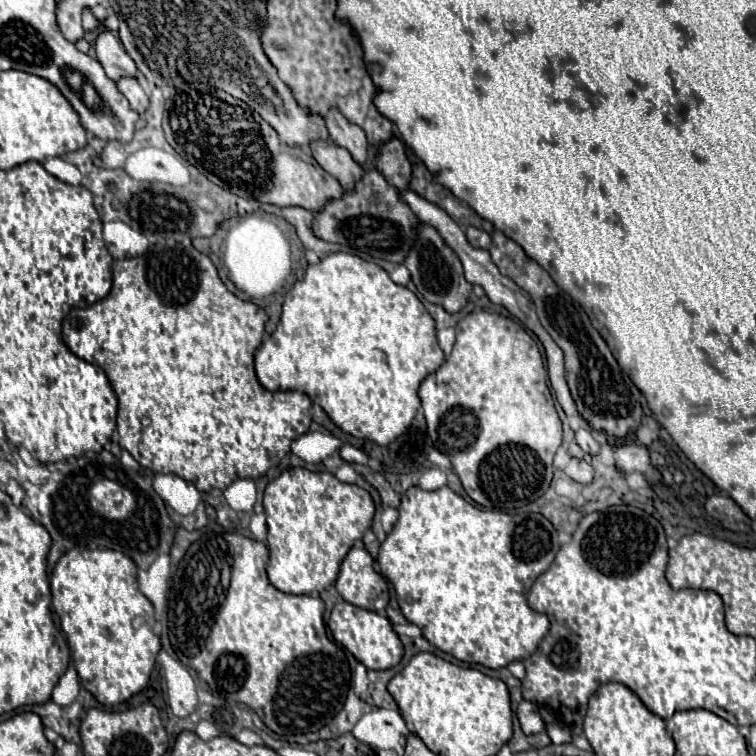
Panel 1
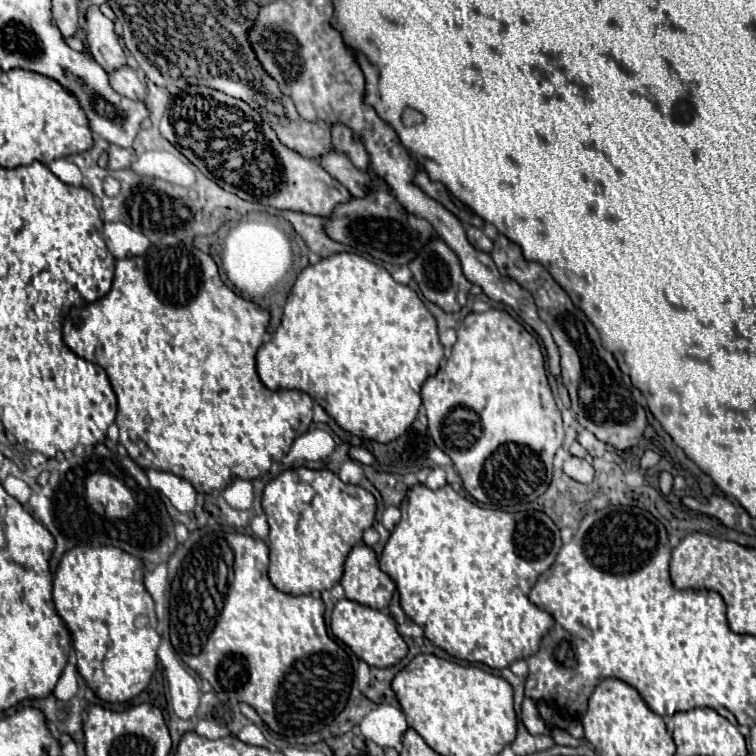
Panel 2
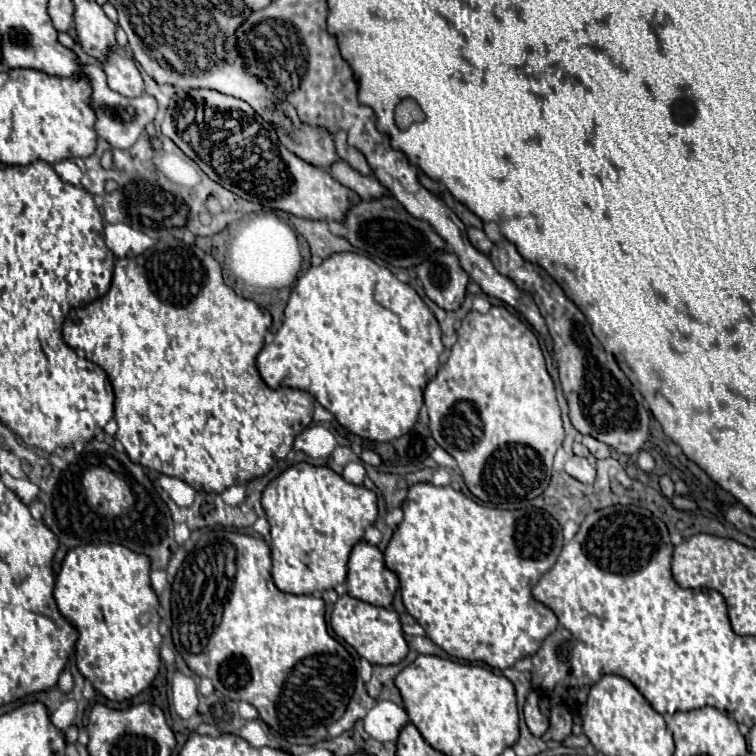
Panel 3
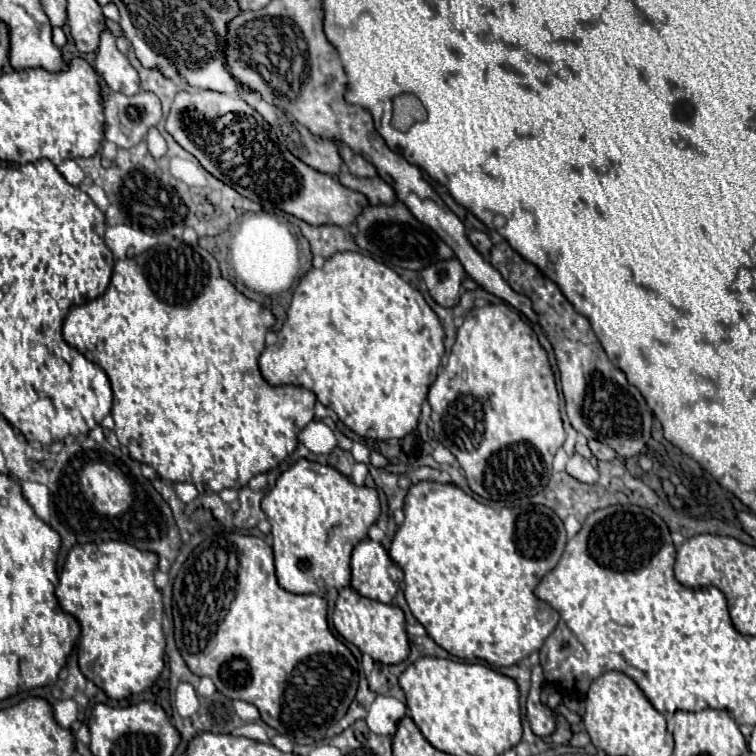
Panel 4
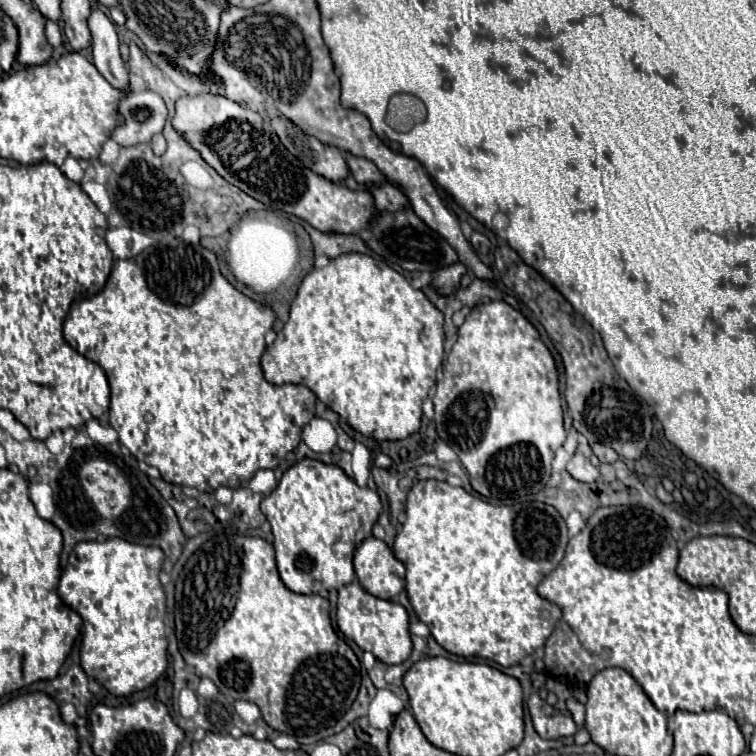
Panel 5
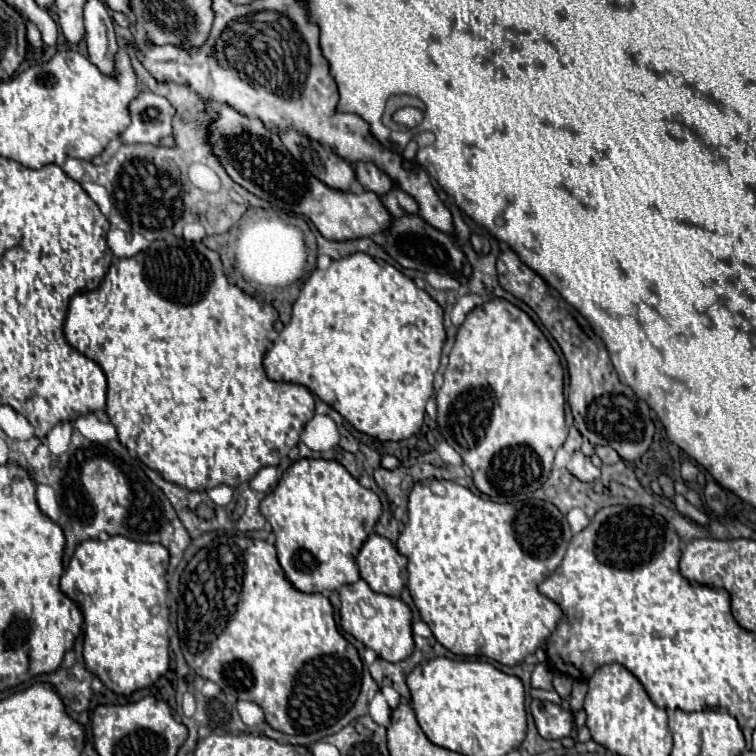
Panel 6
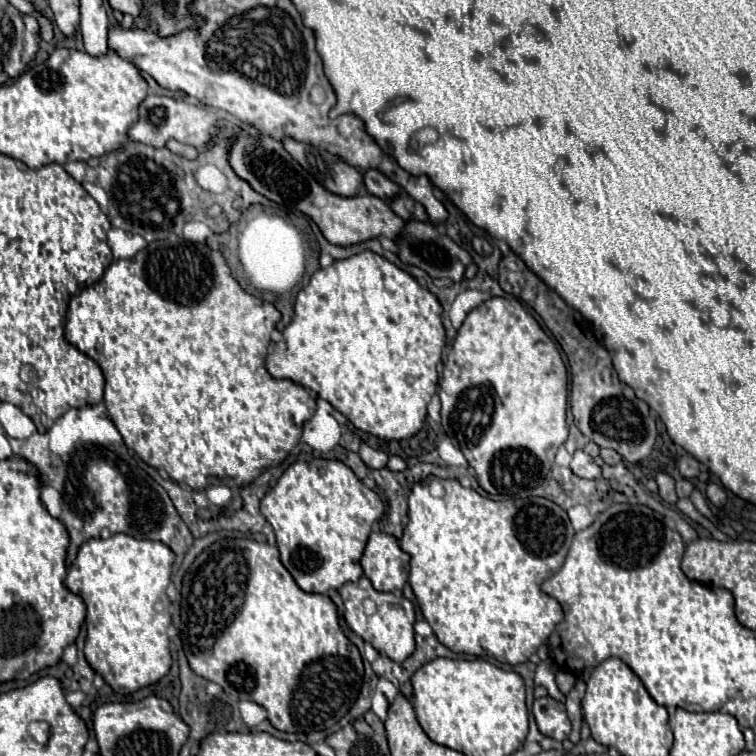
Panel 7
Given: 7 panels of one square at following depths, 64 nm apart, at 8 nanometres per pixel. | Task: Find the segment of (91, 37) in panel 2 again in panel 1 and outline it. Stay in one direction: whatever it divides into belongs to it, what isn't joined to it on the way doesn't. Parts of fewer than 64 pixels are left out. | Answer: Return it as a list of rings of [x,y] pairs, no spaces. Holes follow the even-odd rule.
[[[108,30],[98,34],[98,38],[96,38],[96,56],[110,80],[116,82],[124,76],[136,78],[134,60],[124,52],[124,46],[120,44],[120,40],[114,34],[110,34]]]

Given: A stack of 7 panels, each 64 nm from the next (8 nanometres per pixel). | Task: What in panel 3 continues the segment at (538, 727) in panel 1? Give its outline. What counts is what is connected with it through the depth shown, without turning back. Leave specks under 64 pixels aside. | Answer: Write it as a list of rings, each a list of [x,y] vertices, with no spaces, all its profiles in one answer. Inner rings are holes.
[[[530,692],[528,698],[526,698],[526,704],[524,704],[524,720],[526,720],[528,730],[534,736],[542,736],[546,732],[546,728],[548,728],[548,718],[538,708],[538,694],[536,692]]]

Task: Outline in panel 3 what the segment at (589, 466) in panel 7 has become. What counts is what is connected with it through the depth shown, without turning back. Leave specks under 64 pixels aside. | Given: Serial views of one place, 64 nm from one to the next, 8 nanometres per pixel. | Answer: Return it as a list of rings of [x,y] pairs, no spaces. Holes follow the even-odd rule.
[[[572,456],[572,458],[566,462],[564,472],[570,474],[572,478],[580,480],[582,484],[592,484],[594,478],[596,478],[594,466],[590,466],[590,462],[588,462],[586,458],[580,458],[580,456]]]

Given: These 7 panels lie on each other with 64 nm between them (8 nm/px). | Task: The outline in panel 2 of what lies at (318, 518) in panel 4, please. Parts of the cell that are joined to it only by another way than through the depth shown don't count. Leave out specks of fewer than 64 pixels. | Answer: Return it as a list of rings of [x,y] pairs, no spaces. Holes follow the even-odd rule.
[[[290,468],[266,484],[262,508],[270,526],[270,582],[286,594],[312,594],[336,586],[342,566],[366,528],[374,524],[374,496],[354,484],[344,484],[330,470]]]

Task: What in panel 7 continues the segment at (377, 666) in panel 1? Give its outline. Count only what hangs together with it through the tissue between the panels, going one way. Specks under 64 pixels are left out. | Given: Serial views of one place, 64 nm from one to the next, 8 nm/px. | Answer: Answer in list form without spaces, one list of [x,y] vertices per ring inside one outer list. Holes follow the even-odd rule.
[[[362,576],[356,584],[346,584],[340,588],[340,596],[344,602],[344,620],[348,628],[358,634],[362,640],[372,644],[380,654],[388,656],[390,660],[404,662],[414,652],[414,606],[402,596],[392,592],[376,592],[366,576]],[[364,598],[366,598],[364,600]],[[371,599],[374,600],[374,602]],[[362,600],[363,603],[362,603]],[[376,602],[376,603],[375,603]],[[362,604],[363,607],[362,608]],[[378,604],[378,610],[377,605]],[[374,606],[376,614],[372,616],[371,609]],[[365,611],[365,614],[364,614]],[[371,613],[371,614],[370,614]],[[367,615],[367,616],[366,616]]]

